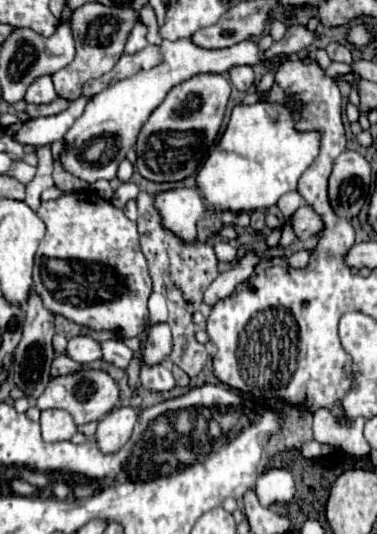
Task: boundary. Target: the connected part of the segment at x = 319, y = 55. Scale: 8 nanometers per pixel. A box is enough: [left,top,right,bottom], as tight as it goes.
[301,48,331,70]

